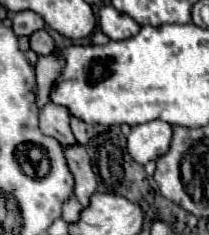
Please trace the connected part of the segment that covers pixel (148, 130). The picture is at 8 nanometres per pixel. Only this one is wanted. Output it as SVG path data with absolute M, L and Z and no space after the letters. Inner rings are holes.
M152 120L146 124L132 126L130 134L126 136L126 148L134 162L146 164L150 160L160 158L168 152L172 136L172 126L162 120Z

